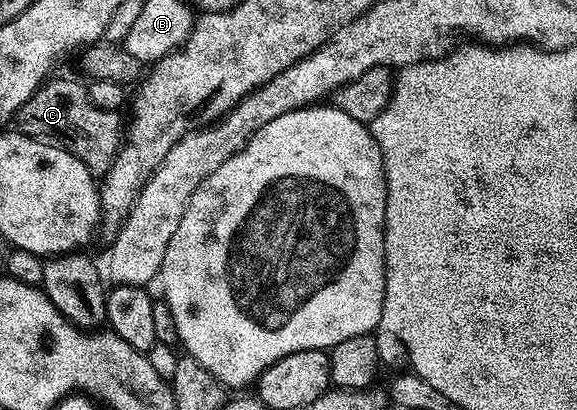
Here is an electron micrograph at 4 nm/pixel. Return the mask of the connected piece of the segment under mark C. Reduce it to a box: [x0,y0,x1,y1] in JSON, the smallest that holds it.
[16,80,123,177]

